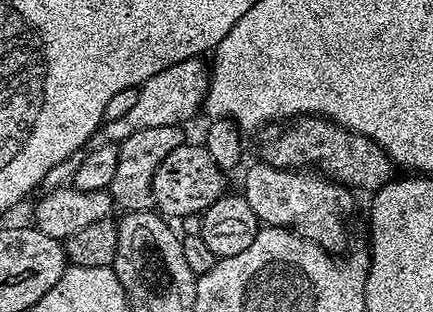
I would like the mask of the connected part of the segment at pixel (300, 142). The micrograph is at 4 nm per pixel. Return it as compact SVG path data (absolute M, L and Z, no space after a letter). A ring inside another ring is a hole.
M301 116L285 121L273 130L276 131L261 144L259 154L271 166L287 170L311 168L357 191L375 192L393 181L394 163L387 150L383 150L372 138L355 134L337 122L329 122L319 116Z

